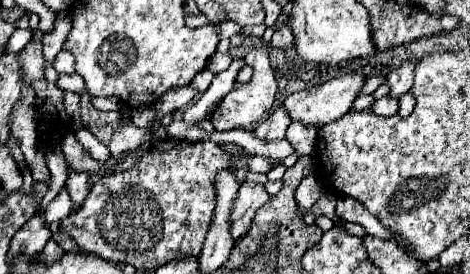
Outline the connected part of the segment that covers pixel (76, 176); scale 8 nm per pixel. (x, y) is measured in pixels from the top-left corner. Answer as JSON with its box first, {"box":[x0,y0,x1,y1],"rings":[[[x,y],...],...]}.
{"box":[67,167,89,207],"rings":[[[69,167],[69,177],[67,177],[67,189],[69,189],[69,193],[71,193],[71,199],[73,199],[73,203],[77,205],[77,207],[81,207],[81,203],[83,203],[83,199],[89,195],[89,175],[83,171],[83,173],[77,173],[77,171],[73,171],[71,167]]]}

